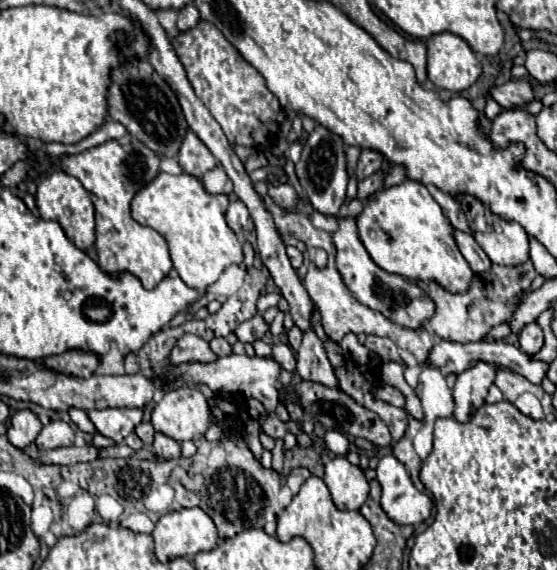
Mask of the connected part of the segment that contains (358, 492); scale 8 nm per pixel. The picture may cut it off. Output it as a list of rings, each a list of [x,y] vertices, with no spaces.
[[[336,456],[334,460],[330,460],[326,464],[326,472],[324,472],[324,484],[328,486],[330,494],[332,494],[332,502],[336,508],[340,510],[360,510],[368,498],[368,480],[362,472],[360,466],[352,466],[346,456]]]

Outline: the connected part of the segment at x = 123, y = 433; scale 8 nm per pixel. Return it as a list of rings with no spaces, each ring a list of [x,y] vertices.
[[[106,408],[106,410],[90,410],[90,420],[102,436],[116,440],[118,444],[134,432],[134,428],[142,422],[142,410],[138,408]]]

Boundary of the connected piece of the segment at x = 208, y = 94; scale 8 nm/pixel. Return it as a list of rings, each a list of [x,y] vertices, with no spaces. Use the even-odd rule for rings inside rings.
[[[202,20],[196,28],[178,34],[172,40],[172,46],[188,72],[188,80],[196,96],[206,104],[214,120],[222,126],[230,144],[264,148],[274,142],[268,140],[268,136],[278,132],[286,112],[278,104],[276,96],[268,92],[266,82],[258,70],[238,54],[238,50],[222,36],[214,24]]]

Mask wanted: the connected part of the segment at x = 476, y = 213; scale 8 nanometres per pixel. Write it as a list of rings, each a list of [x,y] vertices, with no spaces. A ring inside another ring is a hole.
[[[458,196],[458,204],[464,210],[464,214],[470,220],[470,226],[474,226],[476,230],[476,242],[482,246],[482,250],[488,254],[488,258],[494,264],[504,264],[504,266],[516,266],[516,264],[524,264],[526,260],[530,260],[530,238],[524,232],[524,228],[518,222],[506,222],[500,216],[492,214],[480,200],[472,198],[472,196]]]

